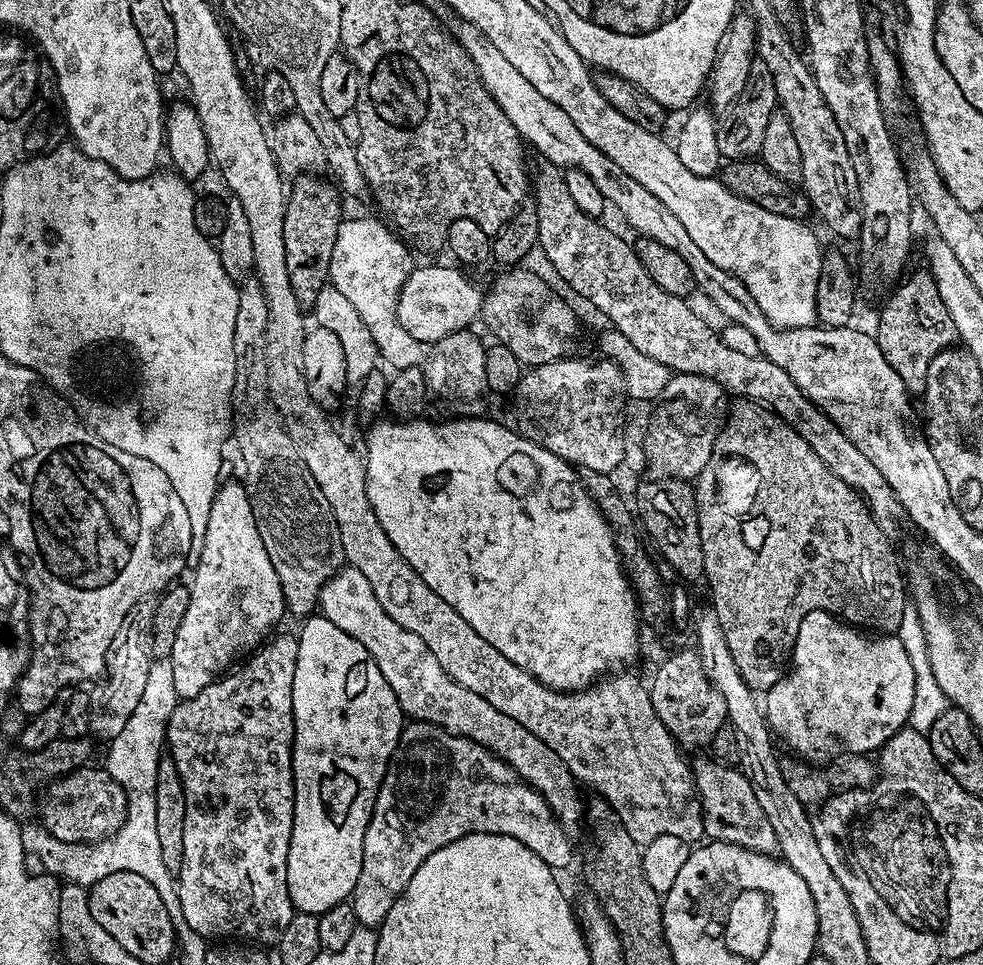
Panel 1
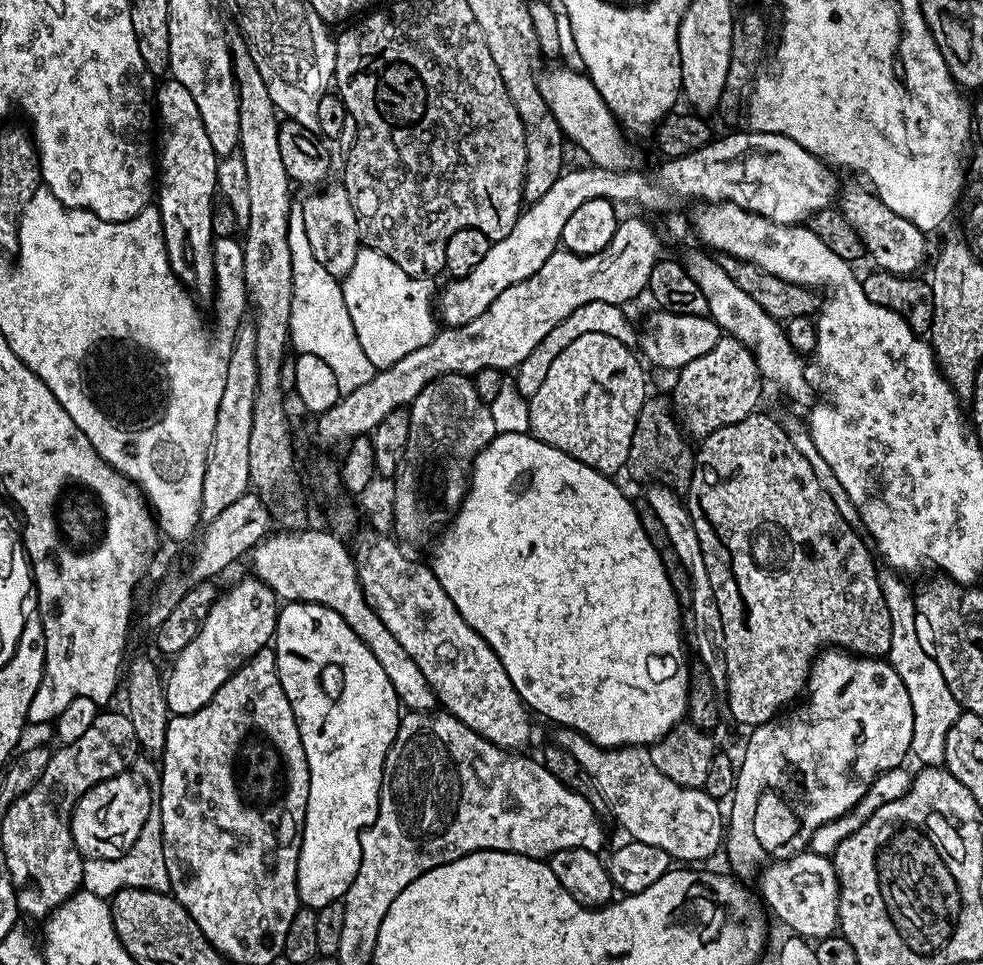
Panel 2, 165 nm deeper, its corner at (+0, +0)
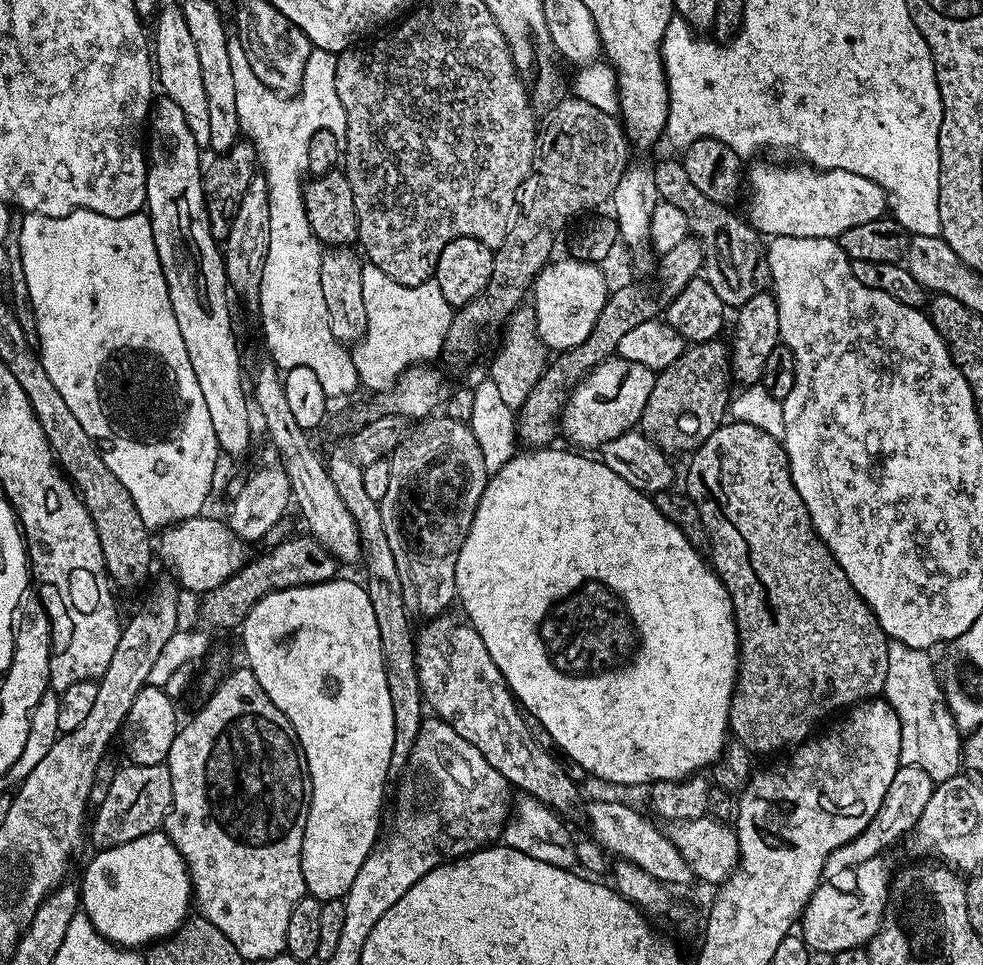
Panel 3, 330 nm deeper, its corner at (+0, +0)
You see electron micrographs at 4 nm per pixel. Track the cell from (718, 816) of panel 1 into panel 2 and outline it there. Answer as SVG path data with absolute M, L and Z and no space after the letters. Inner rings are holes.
M805 850L788 860L772 862L760 876L760 892L768 903L767 911L777 916L795 935L819 942L837 931L840 882L833 861Z

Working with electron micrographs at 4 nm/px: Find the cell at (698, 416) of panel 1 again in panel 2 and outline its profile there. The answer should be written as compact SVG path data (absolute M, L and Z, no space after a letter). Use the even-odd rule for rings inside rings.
M721 335L718 346L714 346L710 354L694 358L694 362L679 369L675 376L676 389L670 392L670 399L676 419L689 437L709 436L721 426L742 422L742 418L757 411L756 391L762 385L760 367L756 364L755 354L733 336Z

